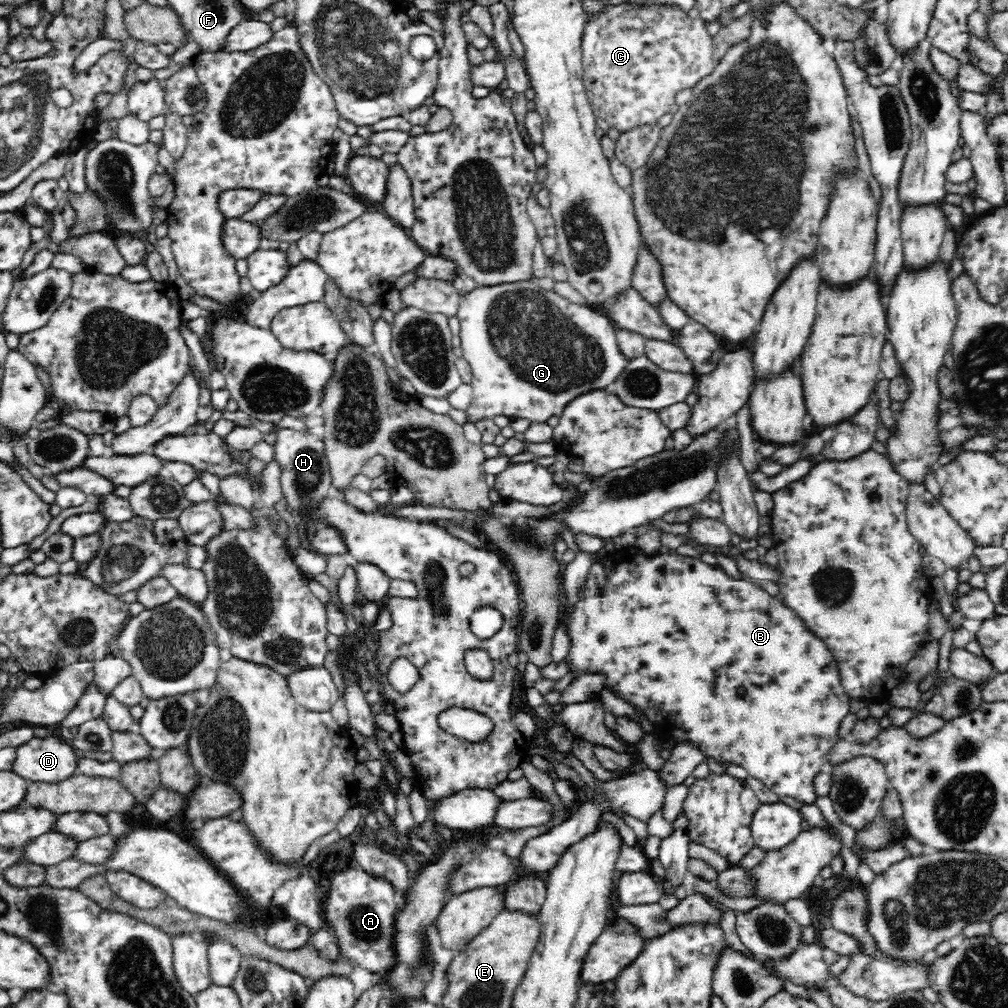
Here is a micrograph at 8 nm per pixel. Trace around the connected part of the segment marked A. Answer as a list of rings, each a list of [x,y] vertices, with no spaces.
[[[351,867],[333,874],[322,909],[327,924],[336,931],[342,956],[353,960],[360,968],[384,974],[399,964],[395,939],[399,907],[399,900],[387,880],[374,878],[360,868]]]

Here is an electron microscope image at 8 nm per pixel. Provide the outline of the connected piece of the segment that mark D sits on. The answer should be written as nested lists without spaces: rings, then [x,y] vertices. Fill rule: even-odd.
[[[56,737],[32,738],[15,750],[16,758],[12,764],[12,772],[29,781],[34,782],[60,782],[71,777],[76,770],[77,757],[70,742],[62,741]]]

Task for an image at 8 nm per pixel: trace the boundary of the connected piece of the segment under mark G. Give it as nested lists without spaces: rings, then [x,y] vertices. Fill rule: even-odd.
[[[531,280],[506,283],[496,286],[477,286],[472,292],[461,295],[459,309],[456,316],[461,325],[459,332],[462,348],[462,356],[471,366],[471,386],[473,388],[473,401],[466,408],[466,418],[468,424],[476,424],[484,418],[494,418],[494,416],[507,416],[510,420],[514,418],[526,418],[532,422],[546,422],[551,416],[560,416],[567,404],[581,394],[586,394],[591,390],[603,389],[606,385],[616,380],[616,377],[629,360],[626,360],[620,349],[618,348],[617,340],[615,339],[616,327],[606,314],[597,311],[594,307],[582,305],[569,301],[567,298],[558,295],[556,291],[544,290],[533,283]]]

